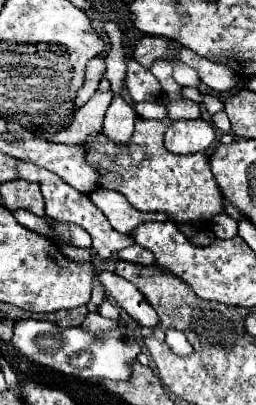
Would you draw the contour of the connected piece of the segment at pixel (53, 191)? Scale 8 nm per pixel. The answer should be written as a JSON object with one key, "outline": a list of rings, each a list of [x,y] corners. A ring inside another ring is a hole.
{"outline":[[[18,160],[18,178],[20,180],[26,180],[26,182],[36,182],[40,184],[40,190],[42,190],[42,196],[44,196],[44,202],[46,202],[46,216],[52,218],[52,220],[64,220],[64,222],[74,222],[78,226],[82,226],[94,240],[98,240],[98,244],[106,244],[106,246],[92,246],[94,252],[100,256],[100,258],[110,258],[112,254],[120,252],[122,248],[128,248],[134,244],[134,238],[130,234],[122,234],[118,230],[114,230],[108,220],[104,218],[104,214],[94,206],[94,202],[88,198],[88,194],[80,194],[76,192],[72,186],[68,186],[66,182],[62,182],[58,176],[52,176],[48,170],[38,170],[38,166],[34,164],[28,164],[24,160]]]}

